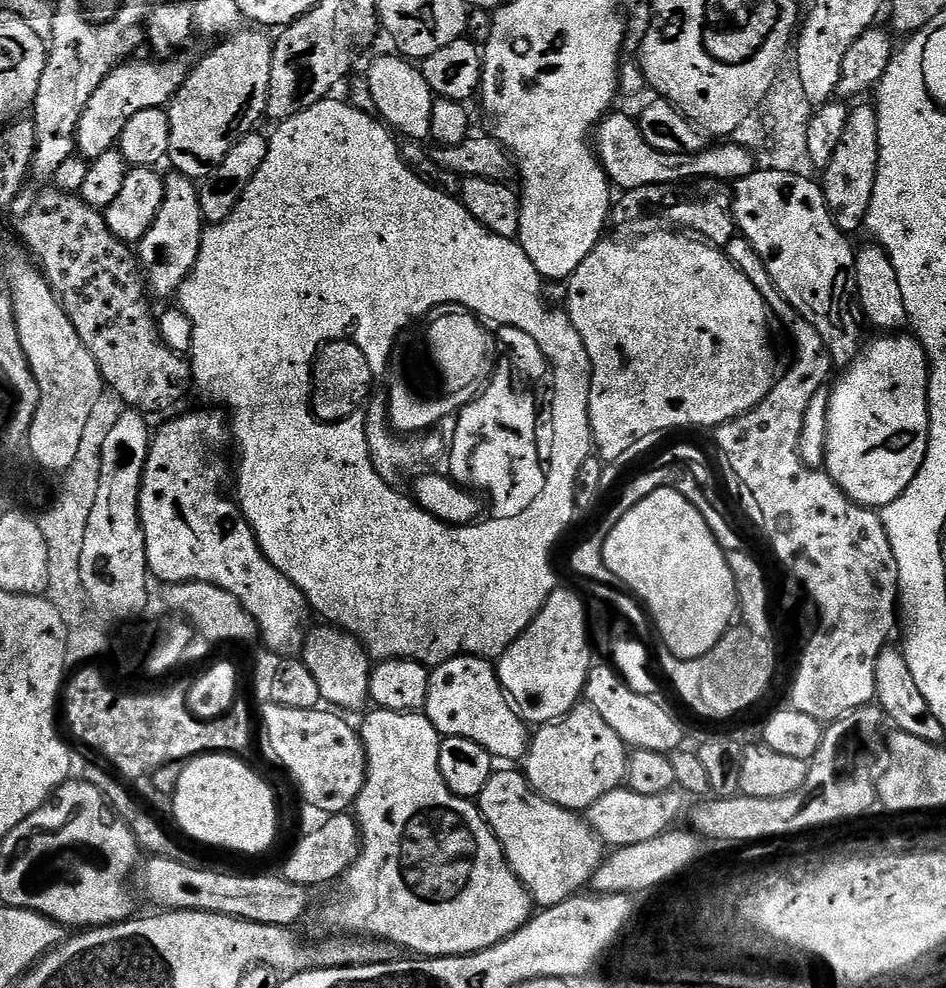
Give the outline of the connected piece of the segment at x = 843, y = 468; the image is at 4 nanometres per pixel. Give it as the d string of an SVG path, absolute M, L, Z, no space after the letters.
M884 334L881 340L865 347L851 364L847 365L844 377L836 384L832 397L828 400L828 452L826 451L826 471L848 497L863 508L882 510L890 502L897 500L905 490L914 482L918 470L928 453L928 354L923 344L915 335L900 336L904 334Z

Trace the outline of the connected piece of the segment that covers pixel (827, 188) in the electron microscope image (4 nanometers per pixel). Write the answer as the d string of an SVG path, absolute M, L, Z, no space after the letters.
M871 103L853 107L846 118L846 130L842 134L842 142L838 142L838 150L834 150L834 158L828 168L823 169L822 187L834 222L846 234L861 231L864 219L870 210L870 198L874 194L874 178L878 174L878 114Z

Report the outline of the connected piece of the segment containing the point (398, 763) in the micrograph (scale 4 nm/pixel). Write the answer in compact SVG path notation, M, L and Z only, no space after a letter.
M376 708L372 710L372 713L364 720L364 725L359 725L358 731L360 733L360 739L364 741L364 753L368 756L368 777L364 779L364 785L362 790L358 794L356 803L354 805L354 815L356 817L356 822L360 826L360 839L362 841L360 845L360 855L357 856L355 862L348 867L347 872L344 873L342 877L342 883L339 885L340 893L332 900L332 905L328 908L328 924L332 927L331 931L336 934L347 934L350 936L362 936L365 938L371 938L374 940L389 940L391 944L397 944L402 946L409 953L419 954L424 958L435 958L437 956L468 956L472 952L480 952L484 948L489 948L494 946L498 941L504 940L510 934L514 934L521 928L526 921L533 915L534 912L534 901L528 892L524 888L524 884L516 875L512 873L512 868L508 865L508 859L504 857L504 851L502 846L498 842L498 838L492 833L492 828L484 820L484 815L480 813L479 807L469 797L459 796L454 794L450 790L450 786L446 786L446 778L442 778L442 770L438 766L438 754L440 753L440 741L442 739L436 728L428 721L428 717L419 712L391 712L385 708Z

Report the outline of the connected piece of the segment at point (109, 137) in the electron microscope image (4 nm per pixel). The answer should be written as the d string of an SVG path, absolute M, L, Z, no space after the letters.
M176 58L152 59L156 60L133 59L131 62L121 63L119 68L112 69L102 86L94 90L90 102L86 102L86 110L82 110L76 131L76 147L85 160L91 162L102 154L113 151L126 122L130 122L134 114L147 108L164 108L188 77L189 65L184 65L180 60L172 60Z

